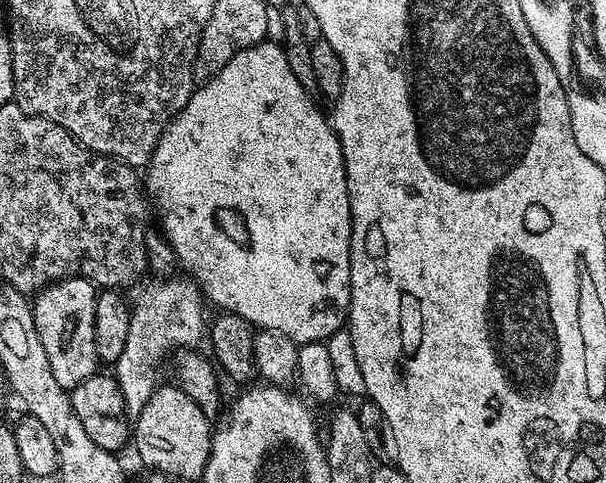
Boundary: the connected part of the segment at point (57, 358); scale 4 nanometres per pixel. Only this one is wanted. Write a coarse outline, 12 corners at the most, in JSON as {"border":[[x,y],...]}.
{"border":[[72,276],[33,302],[37,336],[70,392],[100,369],[94,282]]}

